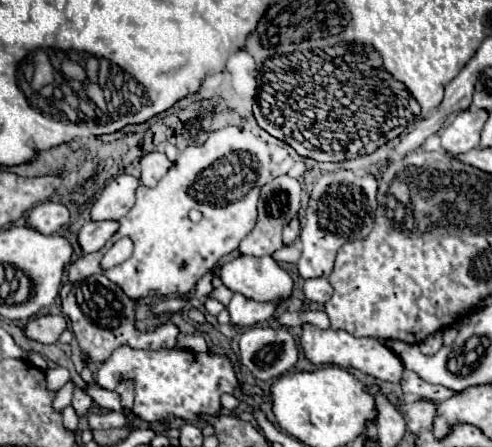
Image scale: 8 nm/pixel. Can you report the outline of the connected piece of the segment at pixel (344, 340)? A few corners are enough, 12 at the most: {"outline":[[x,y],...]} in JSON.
{"outline":[[303,326],[305,356],[399,382],[403,362],[375,338]]}

